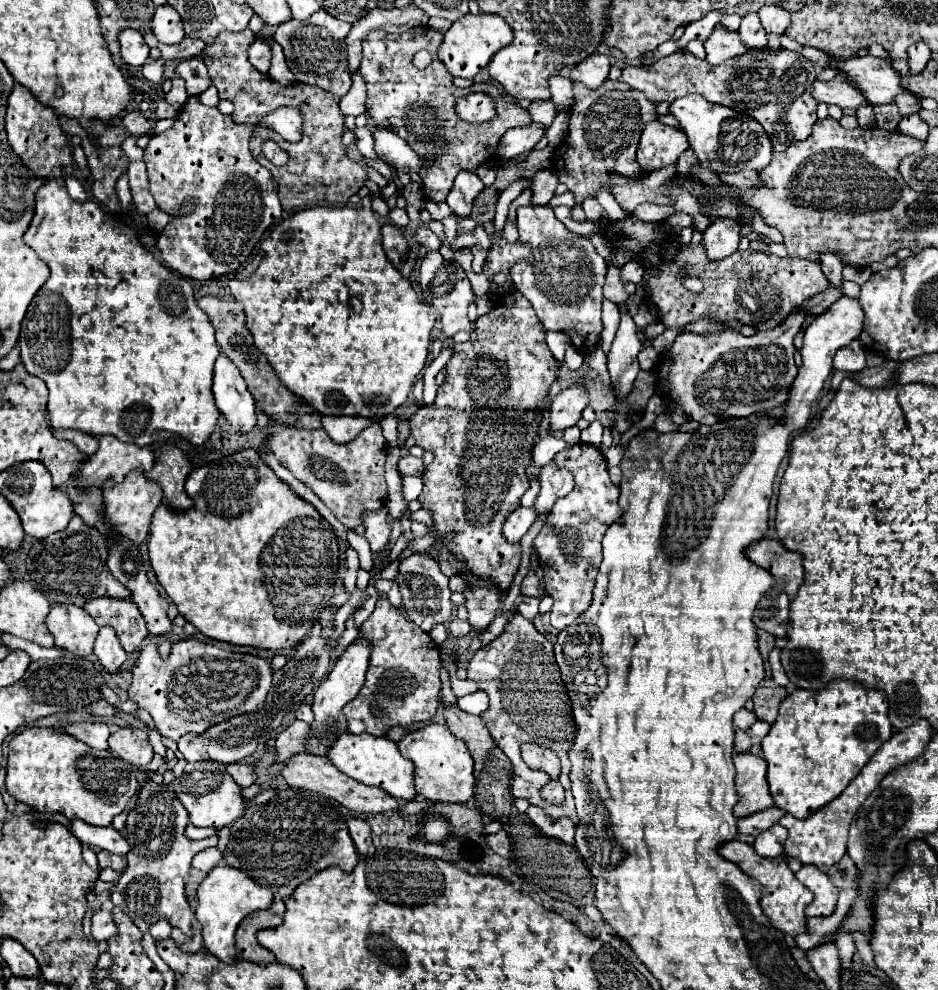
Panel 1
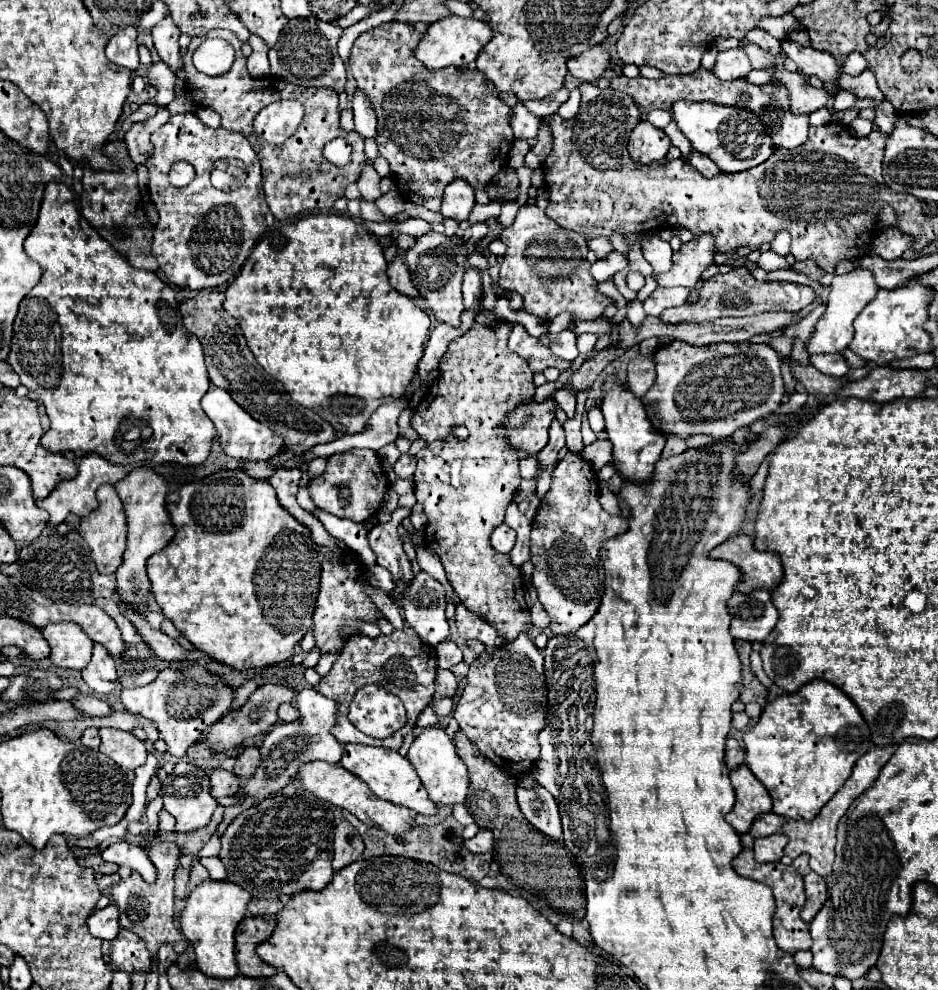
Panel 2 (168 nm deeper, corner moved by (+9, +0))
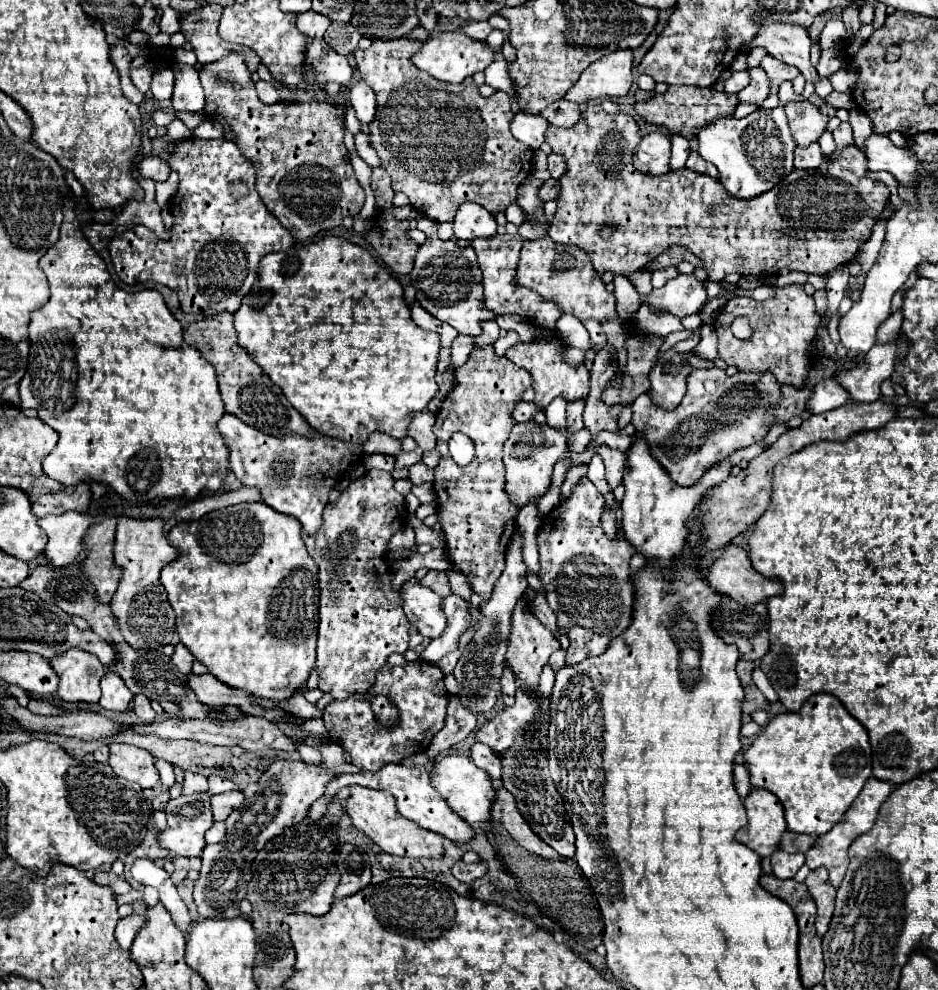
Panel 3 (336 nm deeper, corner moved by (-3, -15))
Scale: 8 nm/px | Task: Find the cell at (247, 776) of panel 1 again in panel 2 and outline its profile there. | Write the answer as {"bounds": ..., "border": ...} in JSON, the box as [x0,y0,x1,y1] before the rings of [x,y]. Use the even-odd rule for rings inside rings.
{"bounds":[209,770,241,798],"border":[[[213,770],[209,776],[209,788],[213,798],[235,796],[241,790],[241,782],[227,770]]]}

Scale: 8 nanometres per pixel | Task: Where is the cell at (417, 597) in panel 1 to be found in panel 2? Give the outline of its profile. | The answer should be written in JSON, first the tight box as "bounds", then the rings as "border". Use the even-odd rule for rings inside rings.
{"bounds":[399,572,449,646],"border":[[[419,572],[409,588],[409,596],[399,600],[405,622],[417,632],[423,644],[437,646],[449,636],[449,622],[445,618],[445,590],[439,580],[427,572]]]}

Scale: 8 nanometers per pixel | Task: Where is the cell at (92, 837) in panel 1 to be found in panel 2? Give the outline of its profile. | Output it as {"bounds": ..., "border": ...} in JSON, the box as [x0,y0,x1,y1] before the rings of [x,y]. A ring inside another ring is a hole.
{"bounds":[101,842,157,882],"border":[[[117,842],[117,844],[111,844],[101,856],[107,862],[115,862],[119,866],[127,866],[127,868],[139,872],[147,882],[157,880],[155,866],[149,860],[149,854],[141,846],[135,846],[129,842]]]}

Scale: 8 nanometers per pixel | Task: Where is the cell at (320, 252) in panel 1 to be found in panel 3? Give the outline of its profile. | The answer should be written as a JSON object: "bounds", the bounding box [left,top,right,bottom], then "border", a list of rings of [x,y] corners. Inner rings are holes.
{"bounds":[233,235,441,443],"border":[[[327,235],[327,237],[323,237],[321,241],[315,241],[315,243],[307,243],[307,245],[297,245],[295,243],[287,251],[281,251],[281,253],[277,251],[277,253],[265,255],[259,263],[259,281],[245,295],[245,299],[241,301],[241,307],[233,315],[233,319],[235,319],[235,329],[239,333],[237,343],[251,353],[253,361],[271,377],[271,381],[275,385],[281,387],[281,391],[285,393],[289,403],[321,435],[329,435],[329,437],[335,437],[335,439],[341,439],[341,441],[347,441],[347,443],[365,443],[373,431],[385,431],[391,437],[403,439],[407,435],[407,427],[409,427],[413,415],[423,411],[439,389],[439,385],[435,381],[437,355],[439,355],[439,349],[441,349],[439,335],[431,333],[431,331],[425,331],[425,329],[417,327],[417,323],[413,323],[409,305],[403,297],[401,283],[383,265],[379,265],[379,261],[369,253],[369,249],[365,249],[361,245],[355,245],[355,243],[351,243],[343,237]]]}

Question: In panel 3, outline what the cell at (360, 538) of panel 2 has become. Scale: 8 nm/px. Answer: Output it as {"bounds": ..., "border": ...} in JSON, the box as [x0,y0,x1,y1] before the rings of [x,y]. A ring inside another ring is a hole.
{"bounds":[217,413,363,535],"border":[[[231,413],[223,415],[223,419],[217,423],[217,429],[229,447],[229,469],[235,473],[235,477],[247,487],[261,489],[261,501],[275,511],[299,519],[305,535],[315,535],[321,529],[321,515],[329,491],[345,473],[349,473],[363,451],[361,445],[343,443],[319,433],[315,433],[313,439],[293,434],[282,438],[271,437],[245,425]]]}

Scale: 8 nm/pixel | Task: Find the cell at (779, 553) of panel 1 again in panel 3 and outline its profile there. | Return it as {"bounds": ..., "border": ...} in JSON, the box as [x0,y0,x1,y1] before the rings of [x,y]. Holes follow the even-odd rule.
{"bounds":[707,545,783,607],"border":[[[727,545],[727,549],[723,551],[723,555],[709,567],[707,583],[715,591],[719,591],[723,595],[729,595],[731,599],[735,599],[737,603],[741,603],[743,607],[753,607],[757,603],[765,603],[769,597],[775,597],[775,595],[783,593],[781,581],[763,577],[761,573],[753,571],[753,565],[751,565],[751,559],[749,559],[747,551],[741,549],[741,547],[737,547],[737,545]]]}

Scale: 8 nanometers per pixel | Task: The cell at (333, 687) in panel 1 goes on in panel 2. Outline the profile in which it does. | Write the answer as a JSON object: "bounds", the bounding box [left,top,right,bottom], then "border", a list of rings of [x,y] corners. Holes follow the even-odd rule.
{"bounds":[235,688,343,802],"border":[[[313,688],[301,690],[297,696],[299,726],[279,724],[271,734],[265,736],[265,740],[259,746],[259,752],[263,758],[261,768],[265,768],[265,778],[261,778],[261,774],[257,774],[257,770],[255,770],[255,774],[243,782],[243,792],[235,794],[235,798],[239,798],[241,802],[245,798],[253,798],[255,802],[261,802],[265,798],[275,796],[279,790],[283,790],[291,782],[291,778],[297,776],[299,766],[303,766],[307,762],[323,760],[327,764],[337,764],[341,760],[343,744],[337,744],[337,740],[333,740],[333,734],[331,734],[331,728],[335,722],[335,708],[337,708],[337,704],[333,704],[333,700],[321,696]]]}

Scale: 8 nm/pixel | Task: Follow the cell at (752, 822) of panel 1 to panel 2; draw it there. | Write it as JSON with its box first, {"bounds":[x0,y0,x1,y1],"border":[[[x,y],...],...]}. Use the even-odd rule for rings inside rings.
{"bounds":[751,812,785,838],"border":[[[767,812],[767,814],[761,814],[755,822],[753,822],[753,828],[751,828],[751,836],[753,838],[759,838],[759,836],[771,836],[775,832],[779,832],[779,828],[785,824],[785,818],[773,814],[773,812]]]}

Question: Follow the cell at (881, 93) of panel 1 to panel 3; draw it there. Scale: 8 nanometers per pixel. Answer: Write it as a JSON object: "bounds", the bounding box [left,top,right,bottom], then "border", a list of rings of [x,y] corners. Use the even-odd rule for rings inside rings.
{"bounds":[751,21,821,83],"border":[[[759,21],[761,31],[751,43],[751,47],[765,47],[769,55],[775,59],[789,63],[801,71],[801,75],[817,83],[821,75],[817,69],[809,63],[809,49],[811,49],[811,39],[805,29],[793,23],[777,23],[777,21]]]}

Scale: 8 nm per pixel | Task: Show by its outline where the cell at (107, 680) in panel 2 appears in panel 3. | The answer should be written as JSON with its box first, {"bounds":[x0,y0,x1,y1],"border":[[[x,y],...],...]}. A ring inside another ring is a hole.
{"bounds":[99,671,133,711],"border":[[[109,671],[103,675],[101,689],[103,689],[103,695],[99,699],[101,707],[105,707],[109,711],[127,711],[127,707],[133,699],[133,693],[125,687],[123,679],[115,671]]]}

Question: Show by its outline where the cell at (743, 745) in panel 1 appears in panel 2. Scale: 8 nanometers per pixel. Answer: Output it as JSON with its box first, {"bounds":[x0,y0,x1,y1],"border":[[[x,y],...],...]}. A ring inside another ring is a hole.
{"bounds":[725,738,745,770],"border":[[[729,738],[727,740],[727,754],[725,754],[725,762],[727,762],[727,768],[729,770],[735,770],[737,766],[741,766],[745,760],[745,750],[743,746],[735,740],[735,738]]]}

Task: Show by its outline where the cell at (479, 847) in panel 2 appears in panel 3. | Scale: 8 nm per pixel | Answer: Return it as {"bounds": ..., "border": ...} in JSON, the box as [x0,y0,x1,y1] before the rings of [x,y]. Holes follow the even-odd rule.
{"bounds":[451,861,487,883],"border":[[[459,861],[459,863],[455,863],[453,867],[451,867],[451,873],[459,879],[459,881],[463,881],[463,883],[471,883],[471,881],[475,881],[475,879],[479,879],[479,877],[483,877],[485,873],[487,873],[487,867],[485,867],[485,863],[463,863],[463,861]]]}

